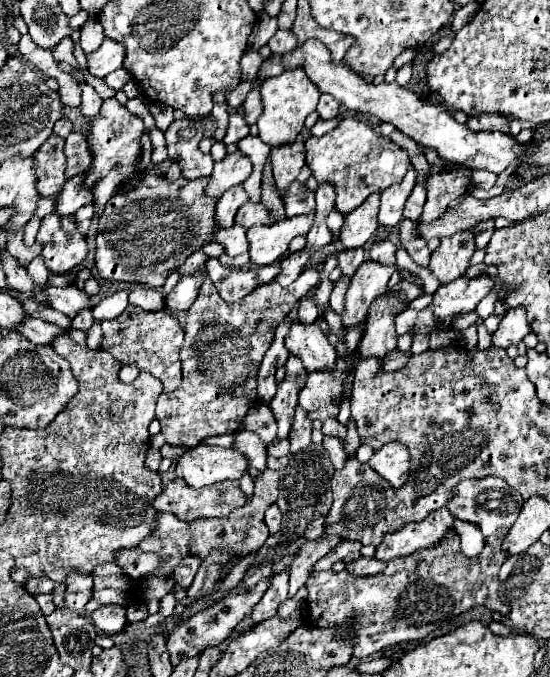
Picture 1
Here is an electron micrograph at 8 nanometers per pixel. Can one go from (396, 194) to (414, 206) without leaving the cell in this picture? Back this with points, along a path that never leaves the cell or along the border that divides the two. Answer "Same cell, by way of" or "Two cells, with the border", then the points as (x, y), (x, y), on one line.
Two cells, with the border (404, 218), (402, 212), (405, 203), (416, 184)

